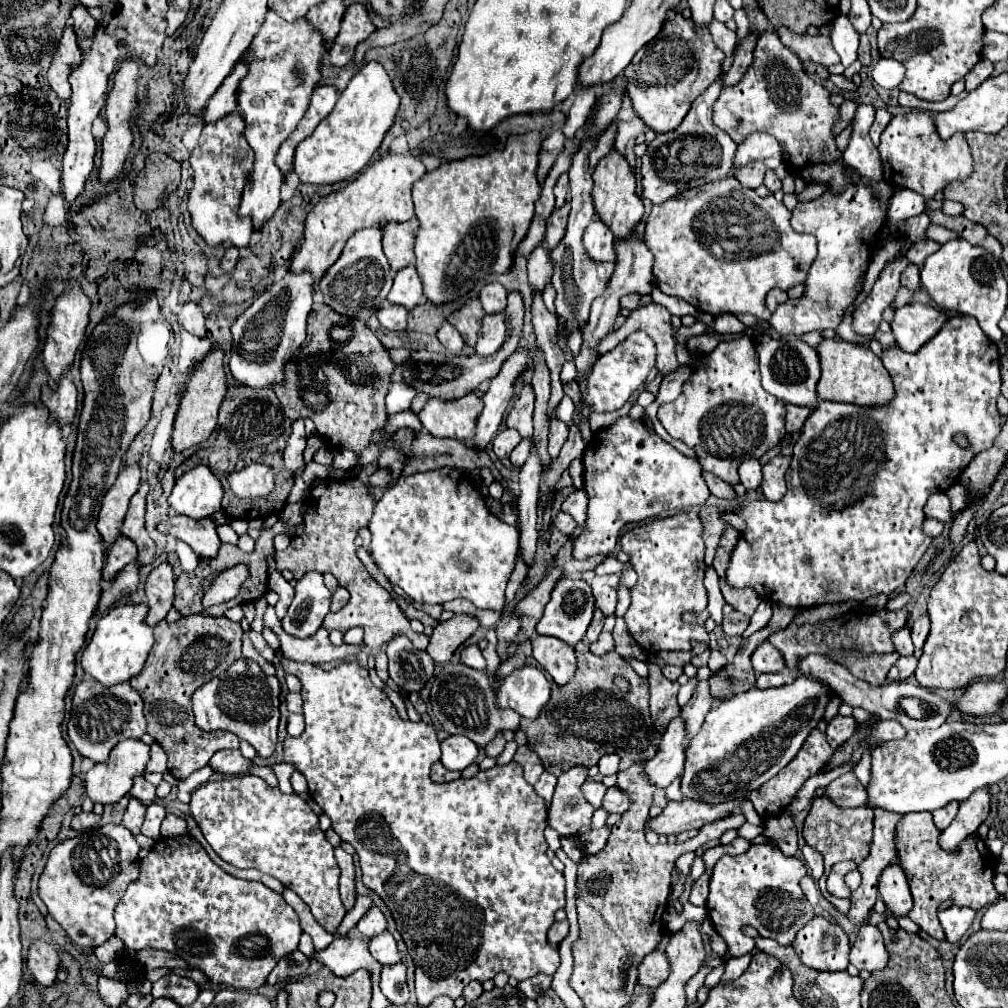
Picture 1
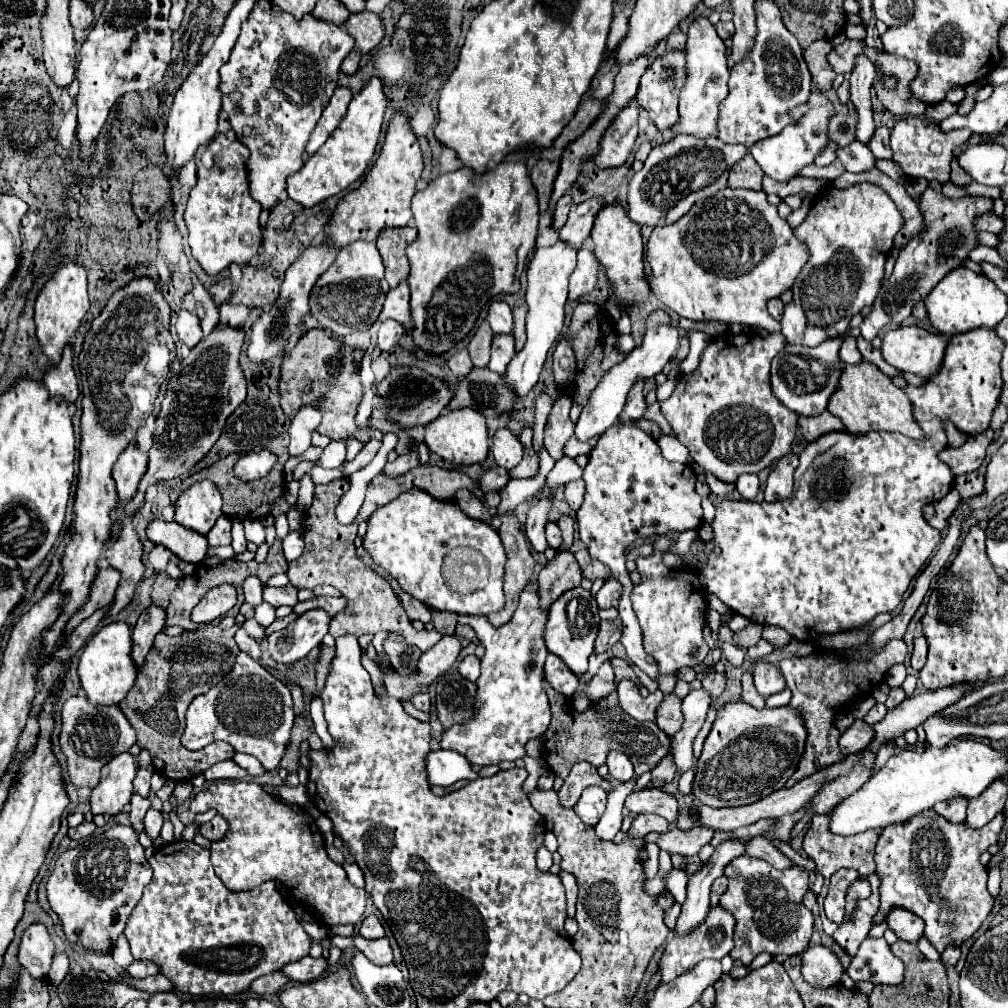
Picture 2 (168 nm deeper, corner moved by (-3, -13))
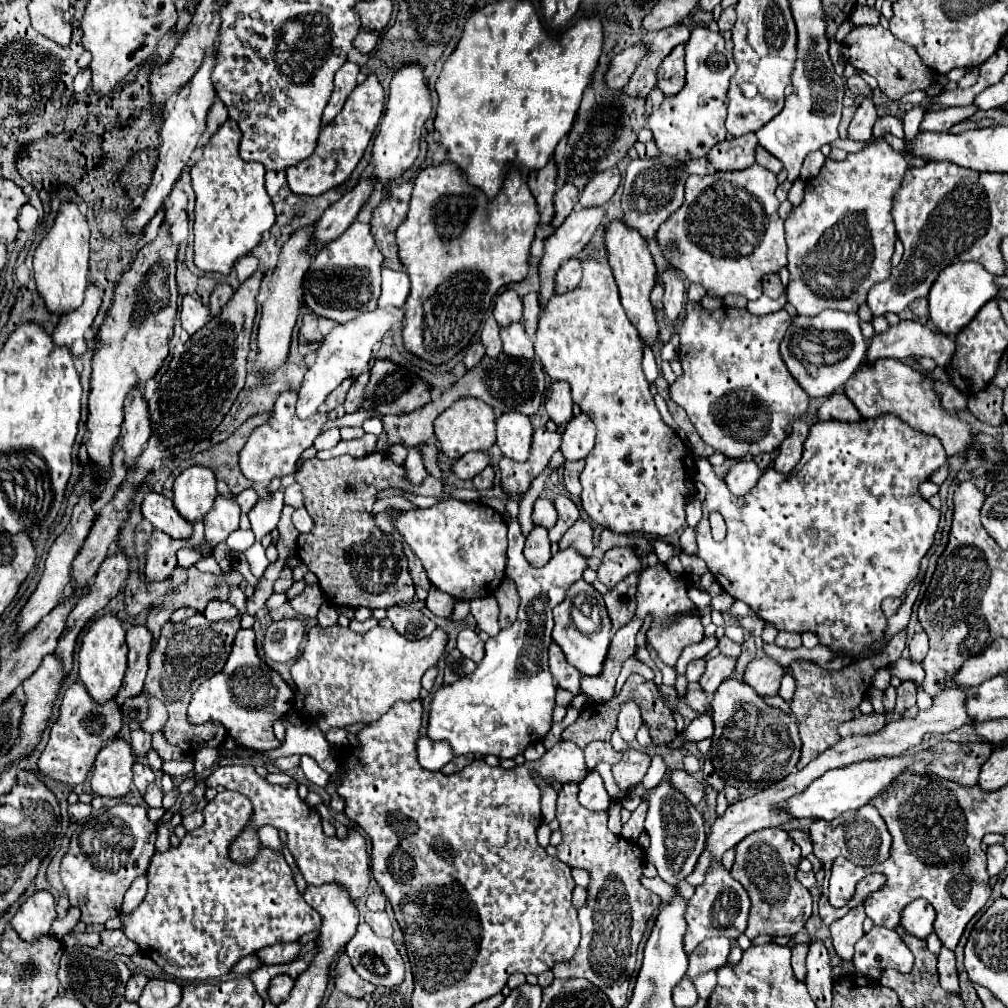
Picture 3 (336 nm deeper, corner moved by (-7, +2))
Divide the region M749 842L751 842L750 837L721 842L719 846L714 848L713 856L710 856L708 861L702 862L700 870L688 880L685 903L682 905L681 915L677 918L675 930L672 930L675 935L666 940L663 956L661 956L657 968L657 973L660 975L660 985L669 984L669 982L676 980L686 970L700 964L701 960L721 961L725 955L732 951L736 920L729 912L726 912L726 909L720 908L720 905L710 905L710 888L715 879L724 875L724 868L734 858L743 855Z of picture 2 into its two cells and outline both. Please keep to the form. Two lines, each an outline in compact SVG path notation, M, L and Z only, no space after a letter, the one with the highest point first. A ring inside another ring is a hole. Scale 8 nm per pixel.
M750 837L721 842L714 848L713 856L702 862L700 870L688 880L685 903L682 905L681 915L677 918L675 930L672 930L674 936L687 937L702 925L711 907L710 888L714 880L724 875L724 868L734 858L743 855L749 842Z
M716 905L710 907L706 919L702 921L702 925L694 929L693 933L688 934L687 937L673 936L673 938L668 938L657 968L657 973L660 975L660 985L669 984L669 982L676 980L686 970L700 964L701 960L715 959L721 961L733 949L734 928L736 928L735 918L726 912L726 909Z

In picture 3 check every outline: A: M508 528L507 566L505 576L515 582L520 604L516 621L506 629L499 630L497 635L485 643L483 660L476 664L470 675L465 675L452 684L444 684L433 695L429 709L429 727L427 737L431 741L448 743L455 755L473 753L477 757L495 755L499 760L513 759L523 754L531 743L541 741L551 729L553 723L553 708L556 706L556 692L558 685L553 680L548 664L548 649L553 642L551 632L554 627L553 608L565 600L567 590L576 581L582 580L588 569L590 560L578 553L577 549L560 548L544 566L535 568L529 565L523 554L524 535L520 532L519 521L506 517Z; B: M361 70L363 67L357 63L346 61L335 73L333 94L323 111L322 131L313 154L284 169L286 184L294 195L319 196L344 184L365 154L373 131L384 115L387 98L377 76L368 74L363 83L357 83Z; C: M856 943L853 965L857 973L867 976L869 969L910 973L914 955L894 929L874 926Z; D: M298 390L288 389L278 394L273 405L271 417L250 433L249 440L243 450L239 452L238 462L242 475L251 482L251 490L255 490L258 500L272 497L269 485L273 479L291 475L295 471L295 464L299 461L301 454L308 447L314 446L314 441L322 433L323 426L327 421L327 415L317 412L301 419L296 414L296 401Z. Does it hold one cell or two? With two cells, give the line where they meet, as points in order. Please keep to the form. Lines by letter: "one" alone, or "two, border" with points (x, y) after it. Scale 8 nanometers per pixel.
A: one
B: two, border (358, 84), (346, 97), (340, 110), (322, 126)
C: one
D: one

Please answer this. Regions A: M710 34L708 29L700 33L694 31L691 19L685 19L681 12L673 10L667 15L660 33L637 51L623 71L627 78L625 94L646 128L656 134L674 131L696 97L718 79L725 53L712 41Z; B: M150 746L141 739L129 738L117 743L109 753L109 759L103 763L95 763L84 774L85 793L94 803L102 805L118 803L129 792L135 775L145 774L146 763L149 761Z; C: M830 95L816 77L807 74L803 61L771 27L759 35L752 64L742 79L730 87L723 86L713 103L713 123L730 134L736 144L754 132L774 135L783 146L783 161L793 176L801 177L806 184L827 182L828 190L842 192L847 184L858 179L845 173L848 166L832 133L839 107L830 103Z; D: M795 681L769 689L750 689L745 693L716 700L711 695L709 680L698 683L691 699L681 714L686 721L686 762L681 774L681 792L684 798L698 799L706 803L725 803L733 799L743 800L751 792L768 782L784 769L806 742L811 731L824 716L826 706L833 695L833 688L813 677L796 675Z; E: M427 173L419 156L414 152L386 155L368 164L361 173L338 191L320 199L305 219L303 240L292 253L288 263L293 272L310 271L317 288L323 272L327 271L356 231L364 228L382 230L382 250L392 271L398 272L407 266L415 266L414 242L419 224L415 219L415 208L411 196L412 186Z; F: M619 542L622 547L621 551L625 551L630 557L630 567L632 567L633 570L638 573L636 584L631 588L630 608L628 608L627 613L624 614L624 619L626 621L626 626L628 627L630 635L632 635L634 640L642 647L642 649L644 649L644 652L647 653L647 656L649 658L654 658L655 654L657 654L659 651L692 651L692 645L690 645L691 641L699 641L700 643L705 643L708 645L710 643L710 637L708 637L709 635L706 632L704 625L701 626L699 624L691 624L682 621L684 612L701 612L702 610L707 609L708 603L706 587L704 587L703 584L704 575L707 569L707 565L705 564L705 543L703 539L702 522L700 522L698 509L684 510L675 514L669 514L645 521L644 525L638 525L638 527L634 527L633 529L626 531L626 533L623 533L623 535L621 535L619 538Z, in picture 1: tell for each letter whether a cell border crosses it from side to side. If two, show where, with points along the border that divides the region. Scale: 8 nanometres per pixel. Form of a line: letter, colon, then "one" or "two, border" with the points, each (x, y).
A: one
B: one
C: one
D: two, border (716, 700), (705, 715), (699, 731), (688, 740)
E: two, border (414, 219), (388, 221), (380, 228)
F: one

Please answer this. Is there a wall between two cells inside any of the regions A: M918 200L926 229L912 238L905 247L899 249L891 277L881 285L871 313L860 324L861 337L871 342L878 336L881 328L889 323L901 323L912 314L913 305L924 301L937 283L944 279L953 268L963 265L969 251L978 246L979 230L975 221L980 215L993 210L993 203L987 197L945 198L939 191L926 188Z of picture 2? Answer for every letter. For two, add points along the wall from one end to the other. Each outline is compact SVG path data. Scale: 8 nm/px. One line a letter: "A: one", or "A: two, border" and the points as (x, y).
A: one

